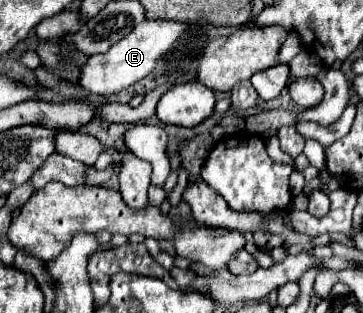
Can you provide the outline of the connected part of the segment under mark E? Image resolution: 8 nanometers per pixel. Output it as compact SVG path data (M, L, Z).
M143 21L107 53L91 55L79 75L79 85L89 89L93 95L113 95L125 91L127 87L145 79L161 63L161 57L165 57L165 53L169 53L169 49L173 49L179 37L183 37L187 31L189 25L179 21Z

